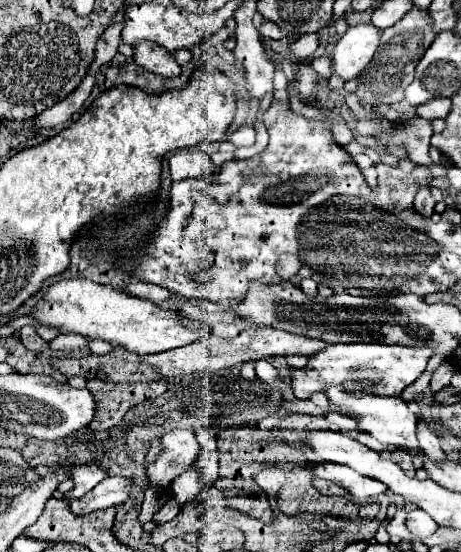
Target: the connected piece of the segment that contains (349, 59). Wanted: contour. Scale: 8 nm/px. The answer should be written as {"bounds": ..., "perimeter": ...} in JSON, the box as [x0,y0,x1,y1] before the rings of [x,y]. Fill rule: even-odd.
{"bounds":[332,23,382,81],"perimeter":[[[360,23],[348,27],[338,45],[334,47],[332,71],[344,81],[358,77],[374,57],[380,45],[380,35],[382,31],[378,31],[372,23]]]}

